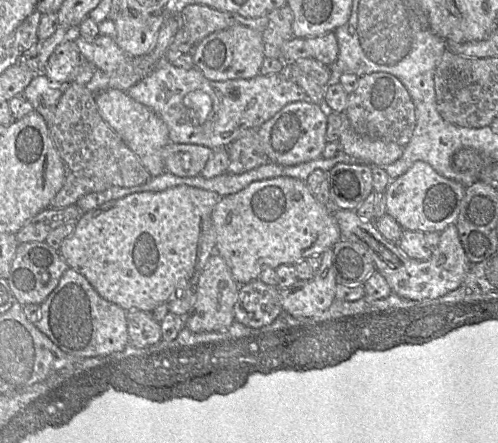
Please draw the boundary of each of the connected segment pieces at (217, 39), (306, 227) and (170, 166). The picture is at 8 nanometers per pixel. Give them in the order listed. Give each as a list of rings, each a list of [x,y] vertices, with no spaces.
[[[236,25],[210,34],[195,45],[193,62],[203,75],[212,81],[250,79],[260,75],[265,59],[262,33],[243,25]]]
[[[291,177],[255,181],[235,194],[221,197],[211,220],[216,233],[216,253],[224,258],[239,285],[258,279],[265,269],[296,265],[310,256],[321,255],[341,239],[332,209],[315,198],[306,181]]]
[[[169,143],[163,150],[165,172],[179,177],[201,175],[214,150],[196,144]]]

